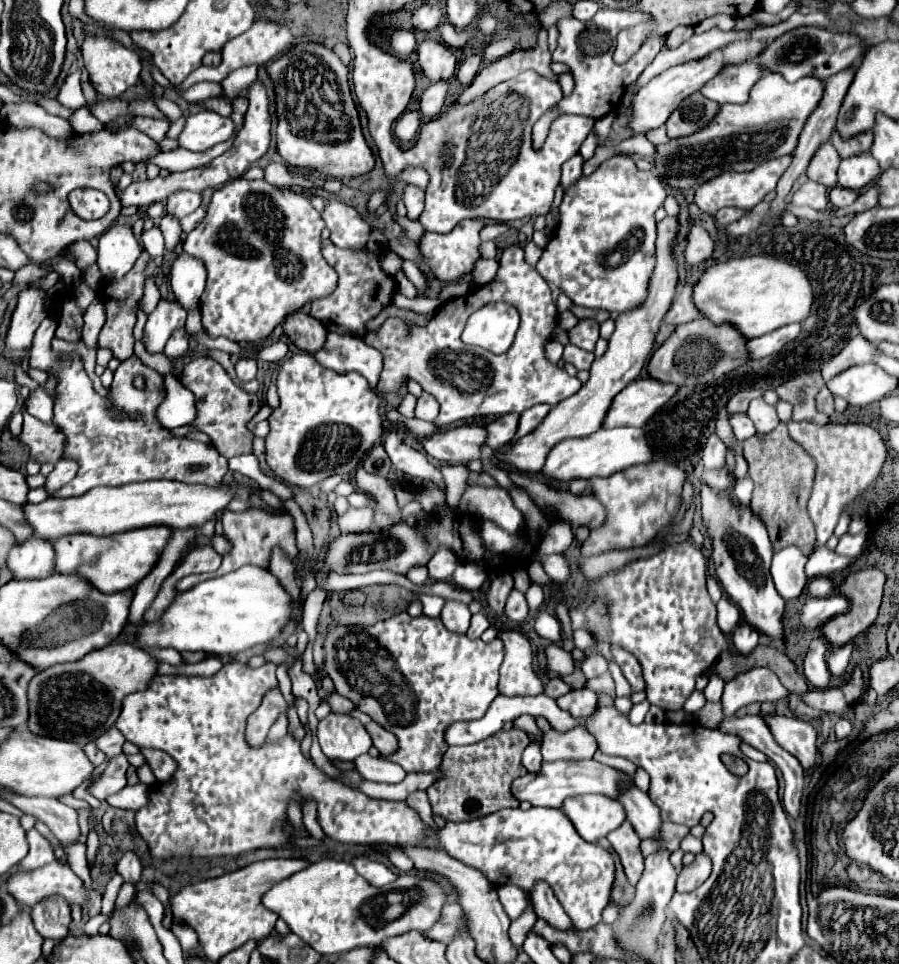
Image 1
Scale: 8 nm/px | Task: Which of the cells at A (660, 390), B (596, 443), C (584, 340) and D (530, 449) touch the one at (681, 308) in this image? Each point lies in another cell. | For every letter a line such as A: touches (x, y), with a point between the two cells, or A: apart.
A: apart
B: apart
C: apart
D: touches (670, 305)

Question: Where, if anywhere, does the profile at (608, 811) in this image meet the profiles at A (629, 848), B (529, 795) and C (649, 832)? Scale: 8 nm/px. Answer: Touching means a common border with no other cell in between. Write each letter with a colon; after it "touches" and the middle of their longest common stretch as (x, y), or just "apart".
A: touches (616, 828)
B: touches (589, 794)
C: touches (623, 808)

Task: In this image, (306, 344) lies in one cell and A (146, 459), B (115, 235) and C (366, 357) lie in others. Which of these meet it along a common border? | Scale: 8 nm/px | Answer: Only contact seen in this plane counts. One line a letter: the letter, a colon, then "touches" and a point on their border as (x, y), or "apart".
A: apart
B: apart
C: touches (322, 344)

